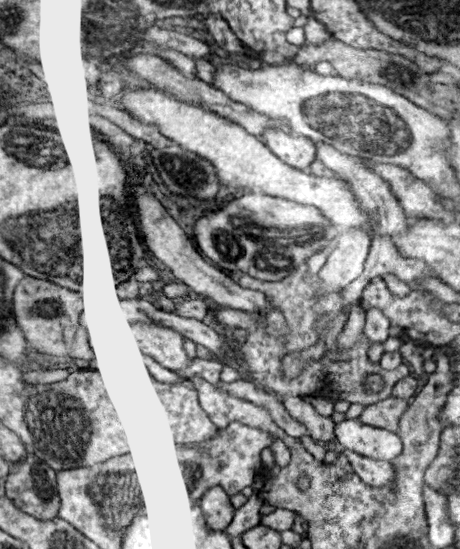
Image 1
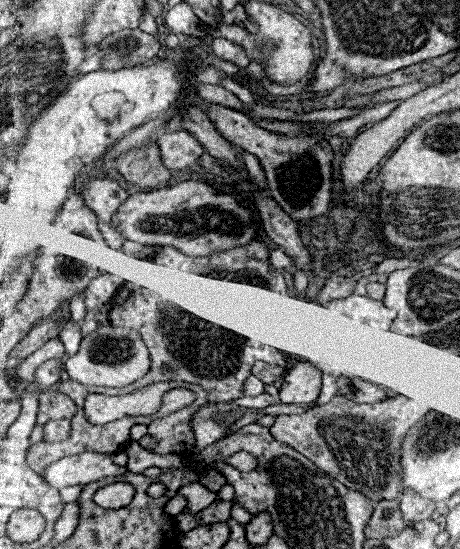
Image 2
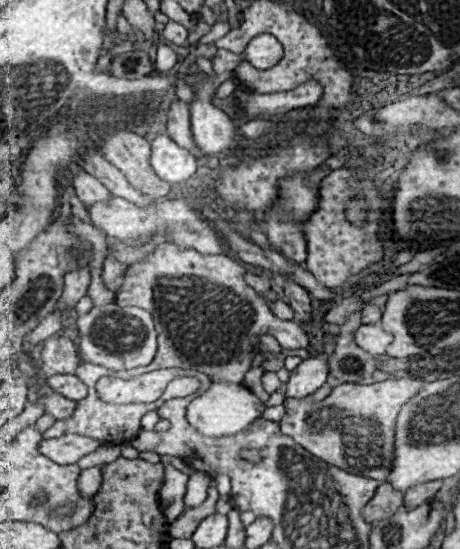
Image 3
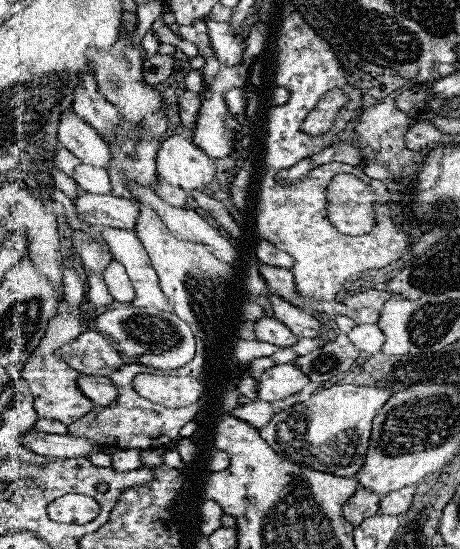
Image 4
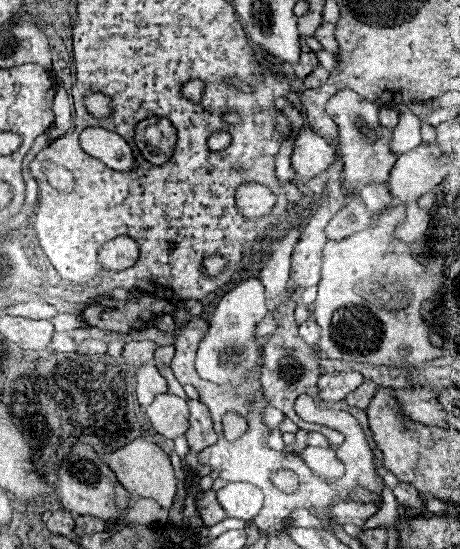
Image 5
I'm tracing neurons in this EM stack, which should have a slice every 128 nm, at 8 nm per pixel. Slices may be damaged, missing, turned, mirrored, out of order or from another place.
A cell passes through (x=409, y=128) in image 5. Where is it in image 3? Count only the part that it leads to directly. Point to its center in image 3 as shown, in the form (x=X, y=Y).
(x=89, y=190)

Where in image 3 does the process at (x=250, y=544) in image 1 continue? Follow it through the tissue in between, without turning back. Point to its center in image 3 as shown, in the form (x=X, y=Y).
(x=212, y=533)

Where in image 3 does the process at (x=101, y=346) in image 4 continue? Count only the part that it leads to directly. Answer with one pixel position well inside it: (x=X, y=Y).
(x=60, y=355)

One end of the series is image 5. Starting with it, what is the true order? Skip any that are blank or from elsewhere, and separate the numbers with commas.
5, 4, 3, 2, 1

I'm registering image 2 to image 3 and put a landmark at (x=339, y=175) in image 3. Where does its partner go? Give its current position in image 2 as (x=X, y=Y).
(x=346, y=161)

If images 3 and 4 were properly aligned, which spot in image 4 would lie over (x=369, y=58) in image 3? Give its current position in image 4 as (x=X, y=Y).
(x=349, y=55)

